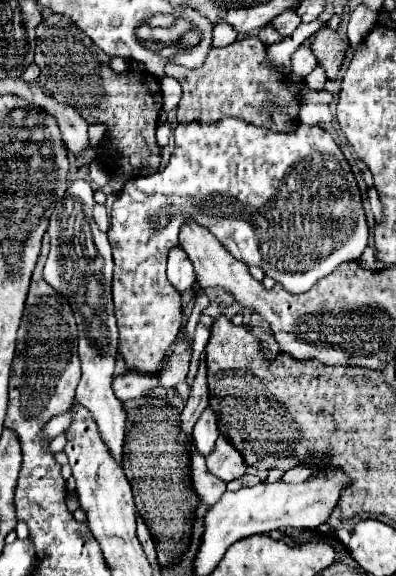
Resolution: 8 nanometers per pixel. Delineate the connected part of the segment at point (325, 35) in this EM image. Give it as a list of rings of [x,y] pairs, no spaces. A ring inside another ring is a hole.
[[[322,28],[310,38],[310,48],[318,58],[318,64],[324,66],[328,80],[338,80],[338,72],[346,52],[350,50],[350,44],[342,40],[334,30]]]

